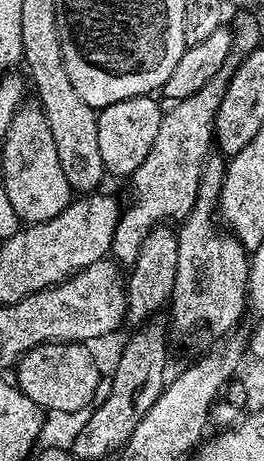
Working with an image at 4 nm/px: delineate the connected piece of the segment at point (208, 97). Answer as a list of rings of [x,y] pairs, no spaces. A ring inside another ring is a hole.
[[[230,70],[218,71],[209,81],[205,81],[205,85],[201,85],[201,89],[197,89],[193,97],[172,102],[164,110],[161,129],[157,129],[157,137],[153,140],[153,149],[149,149],[149,157],[145,157],[145,161],[141,161],[139,168],[129,177],[131,204],[122,208],[109,254],[116,264],[134,263],[141,249],[141,241],[149,237],[154,227],[182,221],[193,209],[203,165],[209,158],[207,150],[213,147],[217,109],[225,97],[229,80]]]

